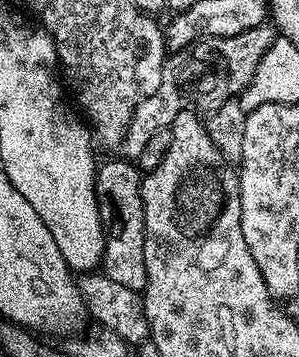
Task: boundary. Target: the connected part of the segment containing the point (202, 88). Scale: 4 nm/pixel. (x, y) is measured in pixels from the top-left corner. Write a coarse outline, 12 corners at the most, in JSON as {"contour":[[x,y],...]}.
{"contour":[[274,27],[172,51],[120,144],[136,160],[179,112],[240,96]]}

